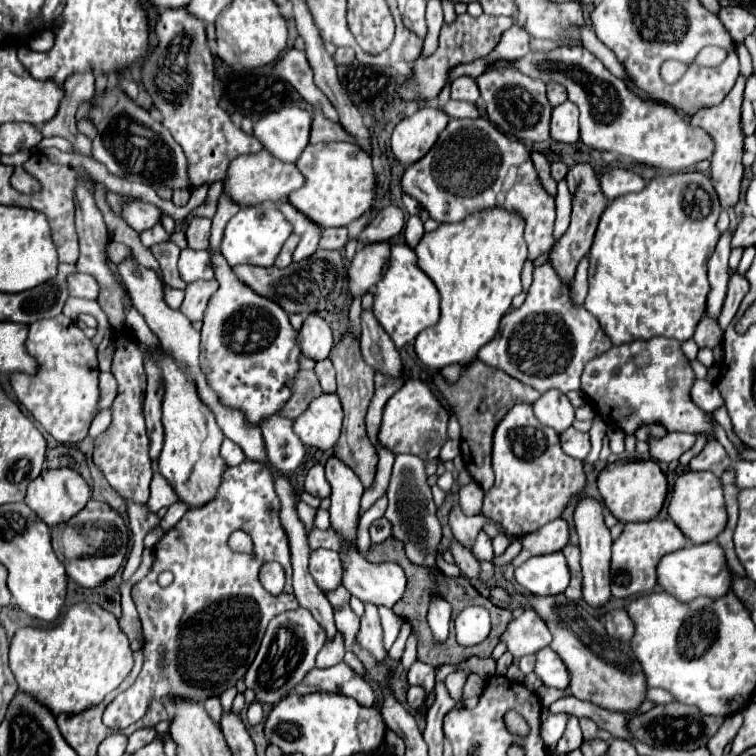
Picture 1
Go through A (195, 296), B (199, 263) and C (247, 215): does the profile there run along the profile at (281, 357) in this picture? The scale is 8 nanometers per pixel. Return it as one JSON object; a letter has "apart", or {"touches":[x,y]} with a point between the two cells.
{"A":{"touches":[211,297]},"B":{"touches":[211,263]},"C":{"touches":[225,259]}}

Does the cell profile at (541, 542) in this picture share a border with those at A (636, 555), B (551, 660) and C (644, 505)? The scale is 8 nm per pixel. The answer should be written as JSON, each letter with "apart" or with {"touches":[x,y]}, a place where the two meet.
{"A":"apart","B":"apart","C":"apart"}

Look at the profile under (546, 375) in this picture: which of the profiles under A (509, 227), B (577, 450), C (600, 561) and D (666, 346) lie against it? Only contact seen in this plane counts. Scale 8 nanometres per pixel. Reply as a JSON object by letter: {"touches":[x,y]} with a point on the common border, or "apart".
{"A":{"touches":[495,335]},"B":"apart","C":"apart","D":{"touches":[588,362]}}

